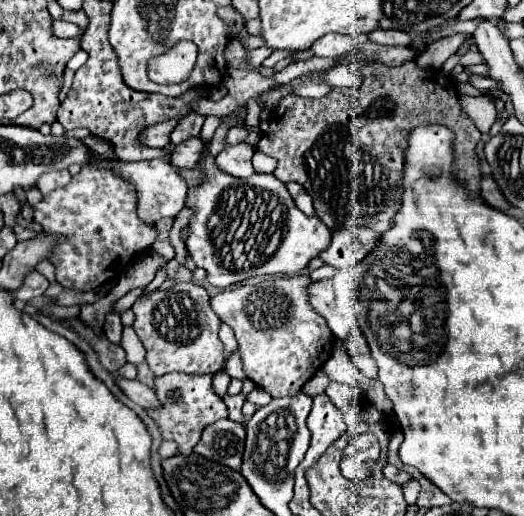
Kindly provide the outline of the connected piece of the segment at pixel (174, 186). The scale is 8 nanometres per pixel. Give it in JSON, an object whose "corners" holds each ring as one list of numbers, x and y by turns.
{"corners":[[153,159,153,161,135,161,135,163,127,163,127,161,97,161,97,165,103,167,111,167,115,173,119,173,123,179,129,179,135,187,137,187,137,213,143,221,147,223,155,223,163,217,171,217,175,219,179,215,179,211,185,207,185,195,187,195,187,183,185,179,181,179,179,169,175,169,169,159]]}

